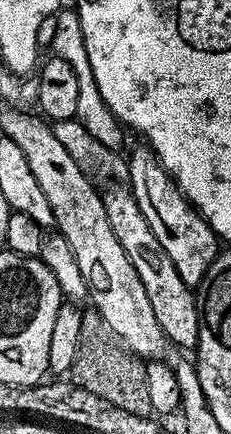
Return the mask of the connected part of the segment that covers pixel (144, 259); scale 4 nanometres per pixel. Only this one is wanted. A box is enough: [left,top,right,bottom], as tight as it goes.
[101,186,199,350]

